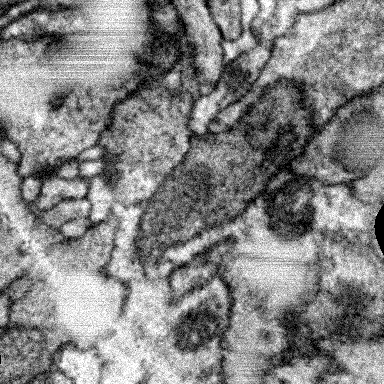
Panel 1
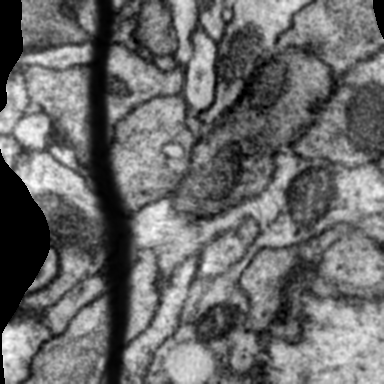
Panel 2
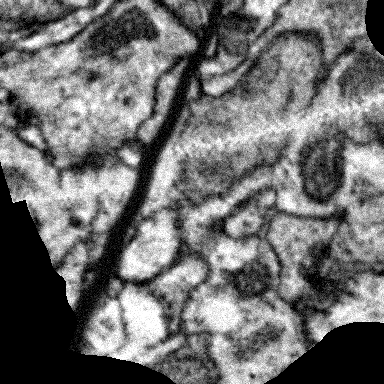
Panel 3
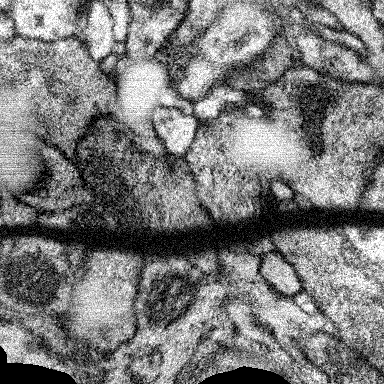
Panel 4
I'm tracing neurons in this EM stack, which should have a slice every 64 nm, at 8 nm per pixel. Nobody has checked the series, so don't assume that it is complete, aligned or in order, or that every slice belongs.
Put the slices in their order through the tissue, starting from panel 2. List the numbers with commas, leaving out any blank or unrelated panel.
2, 3, 1, 4

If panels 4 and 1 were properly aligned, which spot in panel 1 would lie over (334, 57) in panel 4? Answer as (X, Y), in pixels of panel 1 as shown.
(53, 17)

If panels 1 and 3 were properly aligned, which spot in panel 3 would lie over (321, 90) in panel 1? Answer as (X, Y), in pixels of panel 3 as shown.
(321, 47)

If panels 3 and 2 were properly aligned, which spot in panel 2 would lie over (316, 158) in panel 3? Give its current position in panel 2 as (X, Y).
(301, 190)

